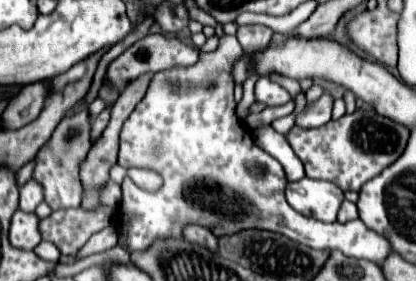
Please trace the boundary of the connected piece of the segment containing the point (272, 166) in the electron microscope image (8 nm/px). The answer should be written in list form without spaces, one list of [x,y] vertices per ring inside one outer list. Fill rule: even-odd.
[[[224,34],[220,44],[214,52],[202,52],[200,60],[188,68],[174,68],[166,72],[158,72],[146,96],[138,102],[134,112],[122,126],[120,132],[120,146],[118,146],[118,164],[122,168],[148,168],[156,170],[164,178],[164,186],[158,192],[146,192],[138,188],[128,176],[122,182],[124,200],[120,204],[118,216],[120,222],[126,222],[128,228],[128,250],[142,250],[154,242],[158,236],[182,236],[184,224],[202,224],[214,232],[214,236],[234,234],[244,228],[260,228],[288,236],[294,242],[306,244],[310,248],[326,248],[326,250],[340,250],[350,258],[364,258],[380,264],[390,254],[390,244],[384,236],[378,236],[374,230],[364,226],[360,218],[350,220],[346,224],[340,222],[320,222],[314,218],[306,218],[298,214],[284,198],[286,188],[286,174],[278,160],[266,154],[262,148],[256,146],[252,132],[244,126],[240,118],[234,116],[234,82],[230,80],[230,66],[236,58],[240,58],[242,46],[238,44],[236,36]],[[178,80],[180,90],[170,86],[170,82]],[[250,164],[260,164],[264,168],[262,176],[248,174]]]

